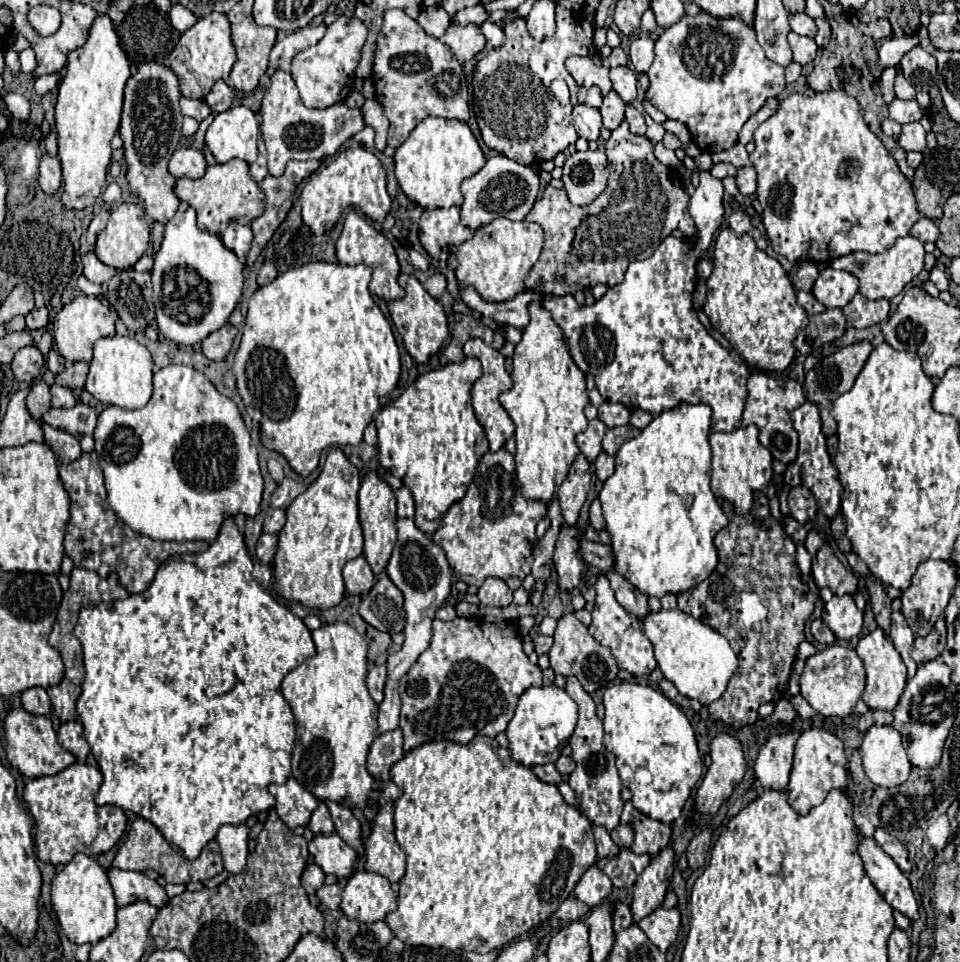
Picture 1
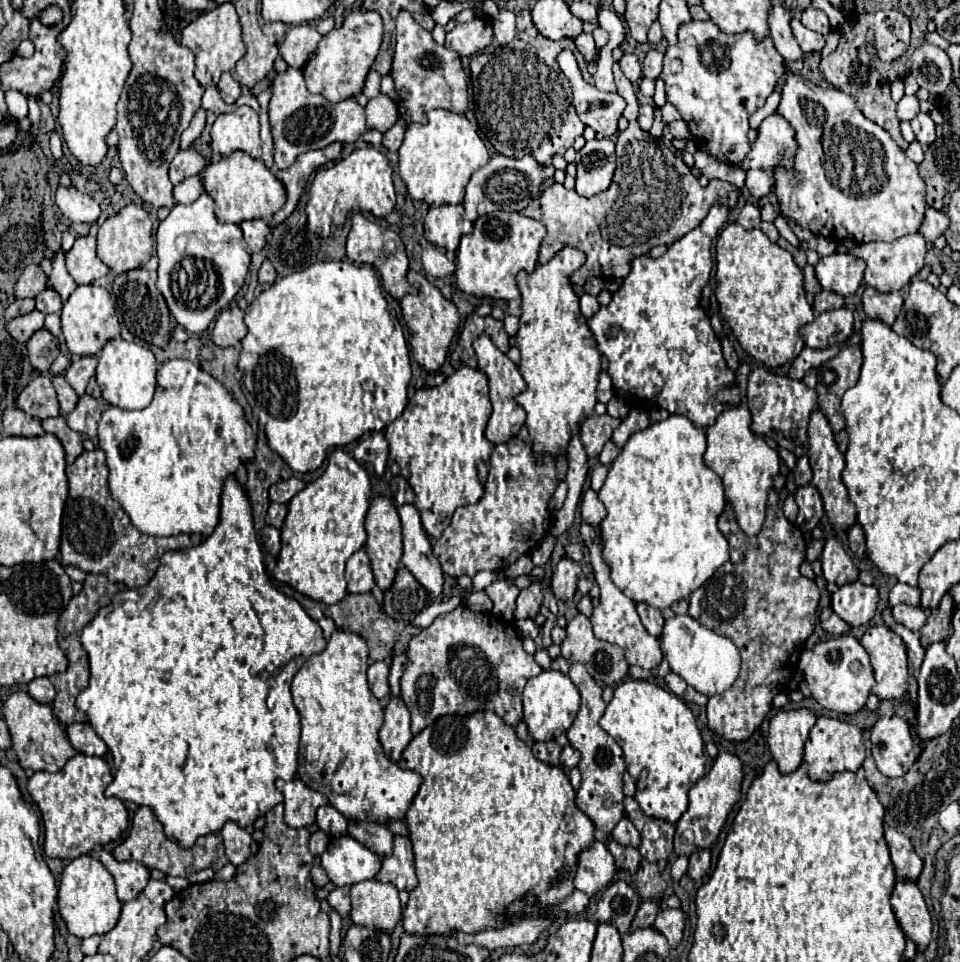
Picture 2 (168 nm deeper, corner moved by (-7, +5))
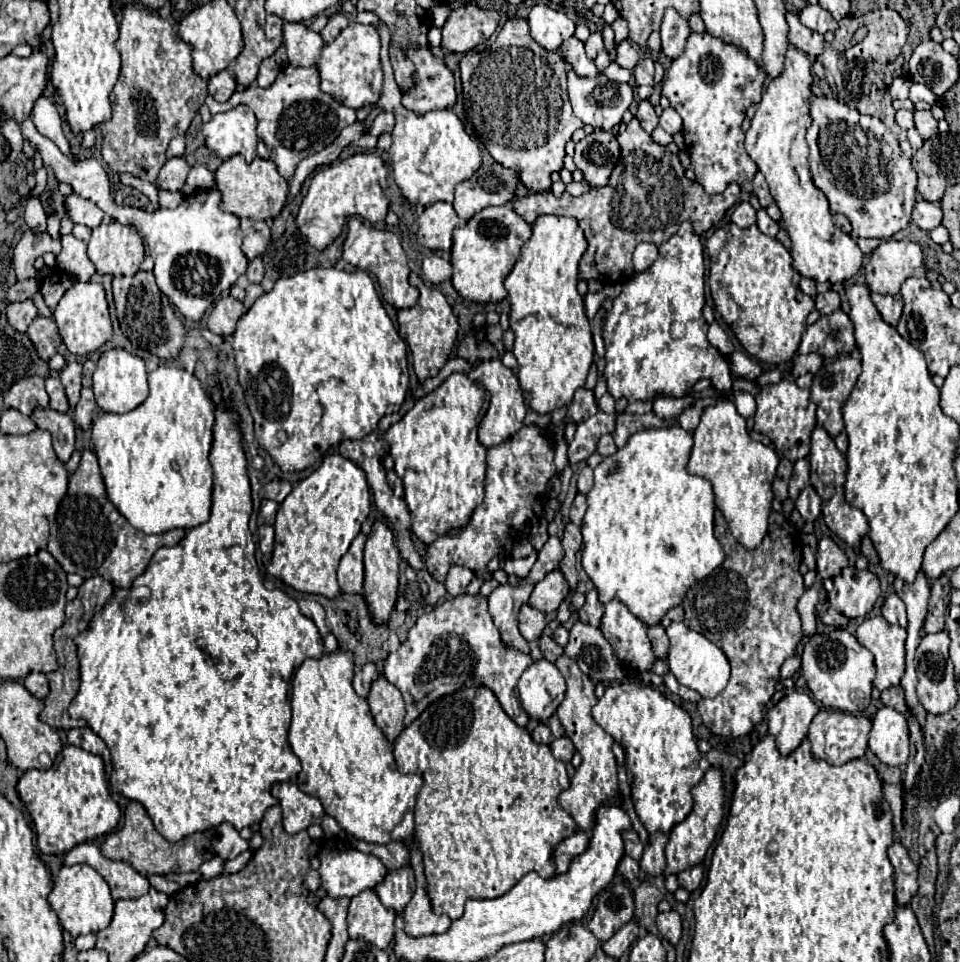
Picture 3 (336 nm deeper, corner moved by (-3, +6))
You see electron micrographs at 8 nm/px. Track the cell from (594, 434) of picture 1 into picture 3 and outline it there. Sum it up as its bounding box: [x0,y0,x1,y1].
[569,411,619,463]

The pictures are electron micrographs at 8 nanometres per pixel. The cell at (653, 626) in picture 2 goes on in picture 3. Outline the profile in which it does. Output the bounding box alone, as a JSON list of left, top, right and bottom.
[647,623,669,661]

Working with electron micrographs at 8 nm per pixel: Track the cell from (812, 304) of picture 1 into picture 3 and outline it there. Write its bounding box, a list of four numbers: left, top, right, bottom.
[815,289,841,315]

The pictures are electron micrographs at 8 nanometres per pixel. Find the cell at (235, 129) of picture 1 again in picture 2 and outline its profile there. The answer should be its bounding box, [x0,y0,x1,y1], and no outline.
[211,106,261,158]

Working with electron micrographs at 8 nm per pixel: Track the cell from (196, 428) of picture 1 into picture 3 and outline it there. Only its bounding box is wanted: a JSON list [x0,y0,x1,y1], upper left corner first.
[93,365,215,535]

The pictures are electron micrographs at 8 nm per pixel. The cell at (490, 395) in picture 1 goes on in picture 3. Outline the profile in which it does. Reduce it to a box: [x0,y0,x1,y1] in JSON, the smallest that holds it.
[469,359,527,447]

